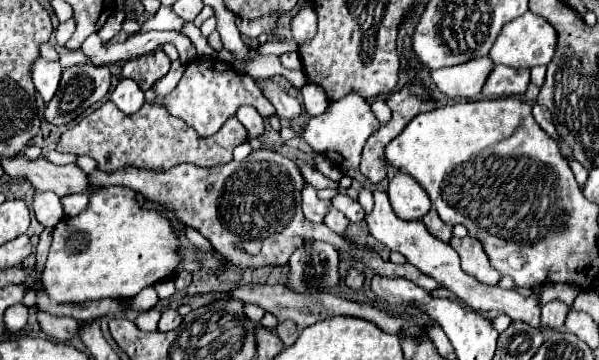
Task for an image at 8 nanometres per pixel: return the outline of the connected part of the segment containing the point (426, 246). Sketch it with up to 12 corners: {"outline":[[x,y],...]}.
{"outline":[[373,191],[371,235],[475,311],[499,311],[539,331],[539,293],[483,285],[423,221],[405,221]]}

